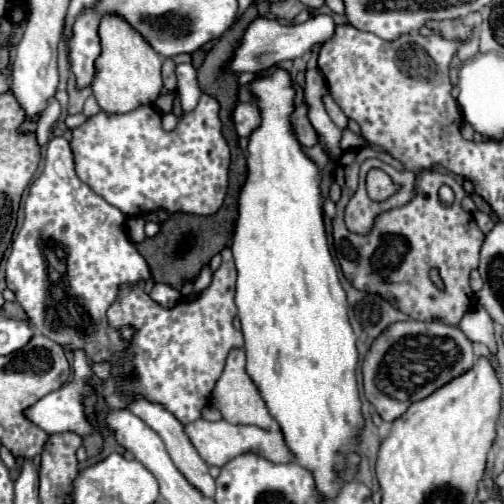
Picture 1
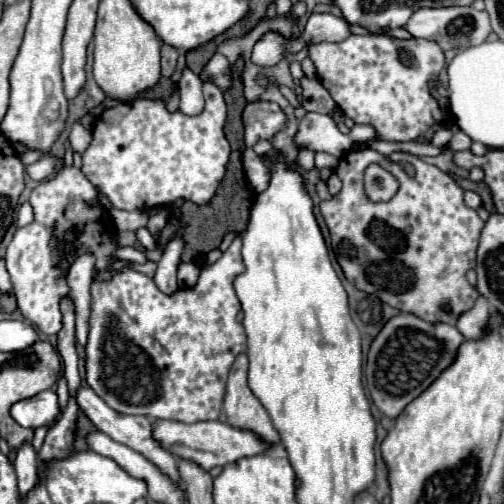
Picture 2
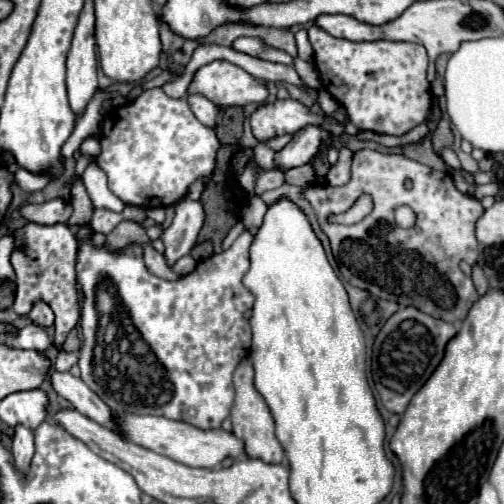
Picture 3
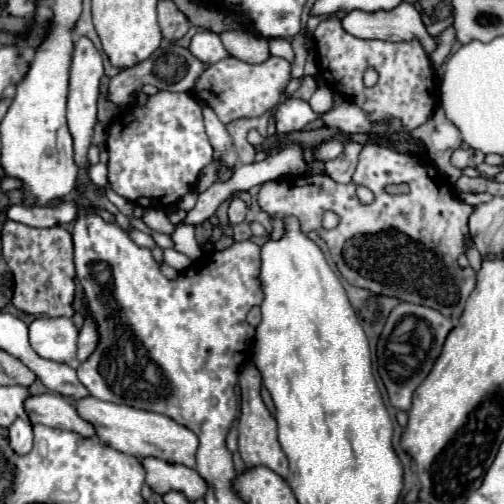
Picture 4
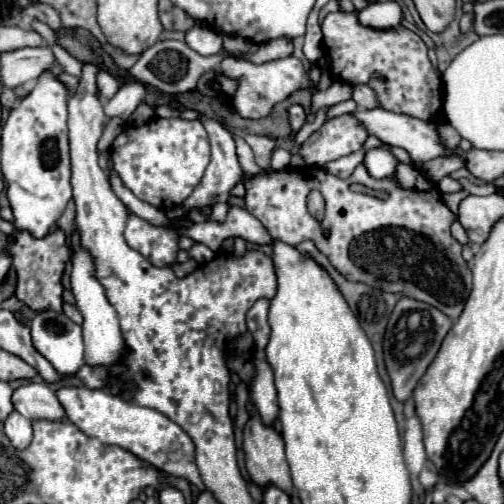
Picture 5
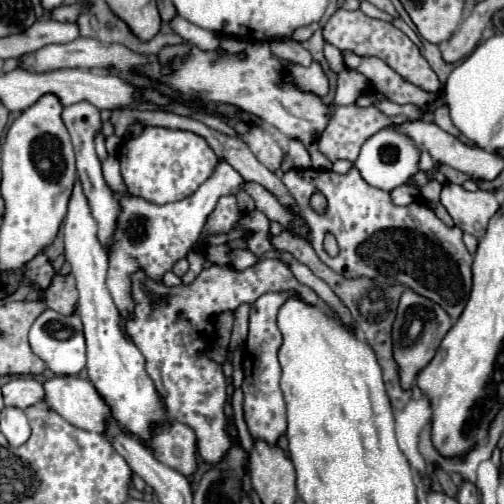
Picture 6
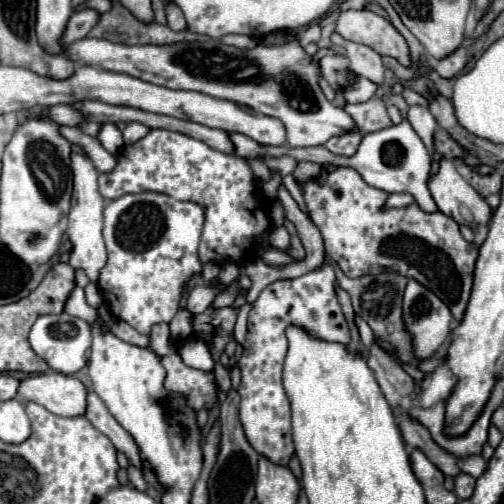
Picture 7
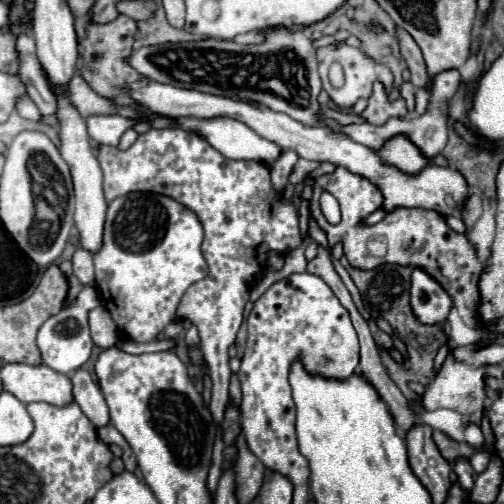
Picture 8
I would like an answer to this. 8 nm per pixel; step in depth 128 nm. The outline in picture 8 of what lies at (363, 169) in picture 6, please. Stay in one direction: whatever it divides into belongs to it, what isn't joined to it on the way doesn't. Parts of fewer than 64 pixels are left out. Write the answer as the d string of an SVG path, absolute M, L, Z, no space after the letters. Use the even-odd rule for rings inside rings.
M403 82L400 88L401 97L404 98L409 113L415 108L415 87L411 82ZM180 116L176 118L176 126L186 130L186 132L200 132L200 136L206 138L206 142L216 148L224 158L230 160L256 160L256 162L264 162L264 164L274 164L278 160L278 156L282 154L282 148L278 148L274 142L260 138L254 130L250 130L244 122L232 120L232 118L210 118L210 120L200 120L200 118L192 118L192 116ZM394 136L392 140L388 140L384 148L378 150L378 156L386 164L394 164L406 174L418 174L426 164L430 164L430 160L424 158L406 136Z

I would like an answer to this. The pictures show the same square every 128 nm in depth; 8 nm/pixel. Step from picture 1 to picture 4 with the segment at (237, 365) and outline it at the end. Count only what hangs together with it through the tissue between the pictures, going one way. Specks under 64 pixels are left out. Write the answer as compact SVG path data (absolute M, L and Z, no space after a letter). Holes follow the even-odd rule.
M250 364L240 372L238 382L242 388L242 416L238 422L238 432L240 432L238 434L238 452L248 468L266 466L286 480L288 478L288 460L286 460L286 456L280 448L280 442L278 442L276 420L270 416L270 412L264 406L262 396L260 396L260 372L254 368L254 364Z

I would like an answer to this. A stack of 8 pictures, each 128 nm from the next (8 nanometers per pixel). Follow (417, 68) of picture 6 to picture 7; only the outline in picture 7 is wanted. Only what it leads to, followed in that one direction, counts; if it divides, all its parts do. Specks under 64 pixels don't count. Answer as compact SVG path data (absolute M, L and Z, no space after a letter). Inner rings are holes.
M346 10L338 18L336 32L342 34L342 38L360 42L376 50L378 54L388 54L400 60L404 66L410 66L408 46L402 34L396 32L396 28L382 16L370 12L370 10Z

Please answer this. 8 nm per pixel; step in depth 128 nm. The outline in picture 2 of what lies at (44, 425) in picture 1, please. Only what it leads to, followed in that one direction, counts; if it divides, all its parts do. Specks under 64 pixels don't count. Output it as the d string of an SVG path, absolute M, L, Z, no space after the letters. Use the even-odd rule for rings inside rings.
M92 252L80 254L68 272L70 296L76 304L76 340L80 344L88 338L88 316L90 316L90 284L94 278L96 256ZM44 390L28 400L18 400L10 408L10 416L24 428L38 428L54 422L58 414L58 396L52 390Z

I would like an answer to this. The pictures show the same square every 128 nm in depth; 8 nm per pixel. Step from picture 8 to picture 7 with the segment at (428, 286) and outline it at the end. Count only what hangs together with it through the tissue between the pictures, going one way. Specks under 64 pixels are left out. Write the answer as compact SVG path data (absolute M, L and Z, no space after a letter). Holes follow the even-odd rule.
M410 280L404 292L404 322L412 332L414 350L420 360L430 358L448 338L452 314L448 306L420 282Z

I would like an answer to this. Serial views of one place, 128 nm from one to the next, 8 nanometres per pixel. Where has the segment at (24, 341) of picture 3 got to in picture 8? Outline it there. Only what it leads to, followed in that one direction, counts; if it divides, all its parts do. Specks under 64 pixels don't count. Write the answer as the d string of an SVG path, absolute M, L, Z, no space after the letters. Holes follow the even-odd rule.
M86 284L82 288L82 292L76 296L74 302L70 302L66 308L62 308L56 316L48 318L40 332L38 332L38 348L42 354L42 362L46 366L50 366L52 370L60 372L60 374L70 374L74 370L78 370L92 354L92 338L90 338L90 328L88 328L88 312L94 310L100 304L98 298L98 290L94 284Z

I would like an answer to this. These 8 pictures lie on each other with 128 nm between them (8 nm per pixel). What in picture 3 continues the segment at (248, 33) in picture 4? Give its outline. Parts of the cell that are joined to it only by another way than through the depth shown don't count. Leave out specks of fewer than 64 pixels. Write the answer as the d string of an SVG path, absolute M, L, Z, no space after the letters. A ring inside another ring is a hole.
M236 38L232 42L232 48L238 50L238 52L244 52L248 56L254 56L254 58L262 58L262 60L270 60L270 62L280 62L280 64L292 64L292 58L290 54L286 54L284 50L278 50L278 48L270 48L264 44L262 38Z

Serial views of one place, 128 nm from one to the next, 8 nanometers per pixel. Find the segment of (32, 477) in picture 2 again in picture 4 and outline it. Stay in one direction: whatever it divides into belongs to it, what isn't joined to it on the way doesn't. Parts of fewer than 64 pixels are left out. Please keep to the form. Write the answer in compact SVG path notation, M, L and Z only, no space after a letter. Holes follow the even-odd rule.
M16 418L14 424L8 428L8 440L10 440L10 446L16 454L28 454L32 450L32 426L22 420L22 418Z

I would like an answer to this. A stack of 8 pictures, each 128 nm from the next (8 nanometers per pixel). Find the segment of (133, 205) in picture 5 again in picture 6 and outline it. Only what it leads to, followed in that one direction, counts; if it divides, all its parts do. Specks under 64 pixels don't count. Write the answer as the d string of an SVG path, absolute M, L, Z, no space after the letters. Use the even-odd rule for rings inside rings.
M108 156L106 160L102 160L102 174L104 180L110 184L110 188L114 192L118 192L120 196L128 196L124 184L122 184L122 176L120 176L120 164L116 160L116 156Z

